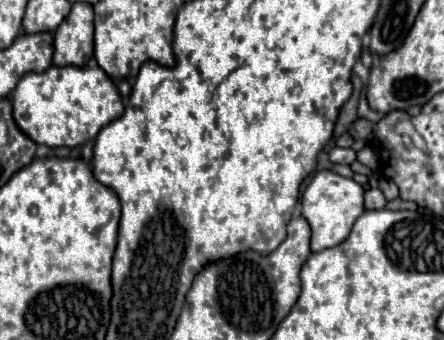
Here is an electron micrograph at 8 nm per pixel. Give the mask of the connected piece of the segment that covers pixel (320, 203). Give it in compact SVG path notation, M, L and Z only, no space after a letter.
M331 170L317 172L301 196L301 216L311 226L311 250L321 252L341 244L363 212L363 188L353 178L343 178Z

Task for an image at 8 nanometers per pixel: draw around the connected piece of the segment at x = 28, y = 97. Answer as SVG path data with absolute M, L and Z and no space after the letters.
M51 66L49 70L41 74L25 74L17 88L13 90L13 118L23 134L27 134L35 144L45 144L45 146L83 146L85 142L93 140L97 132L107 126L109 122L117 120L123 114L123 104L117 88L109 80L109 76L99 68L75 68L75 66Z

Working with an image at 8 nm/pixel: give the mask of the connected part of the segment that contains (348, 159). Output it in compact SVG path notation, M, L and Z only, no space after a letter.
M333 148L329 152L329 160L333 164L351 164L355 160L355 152L351 148Z

